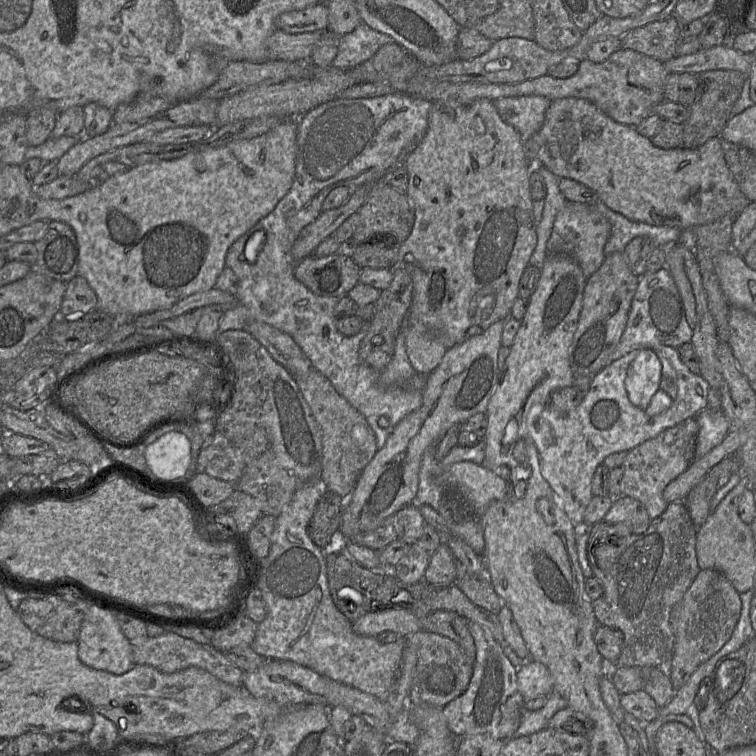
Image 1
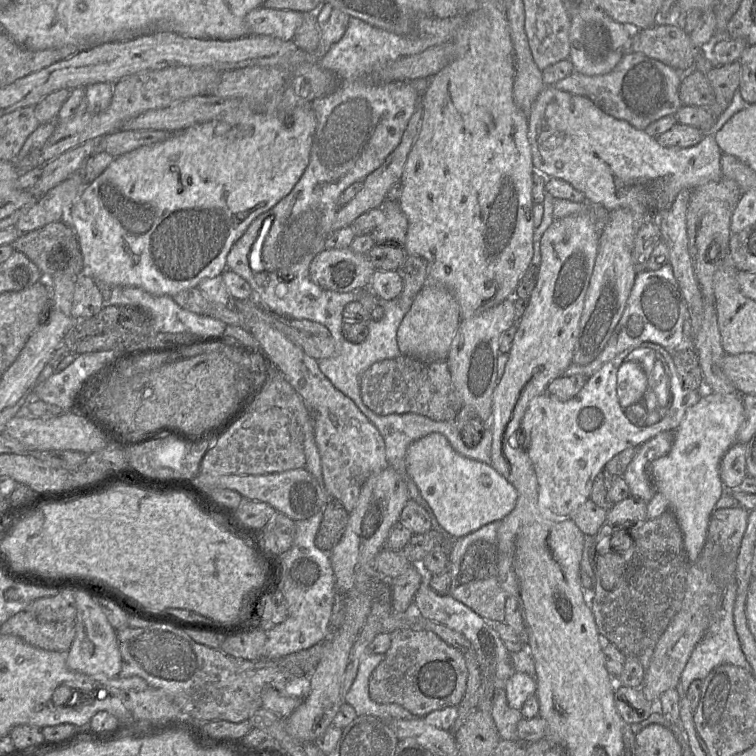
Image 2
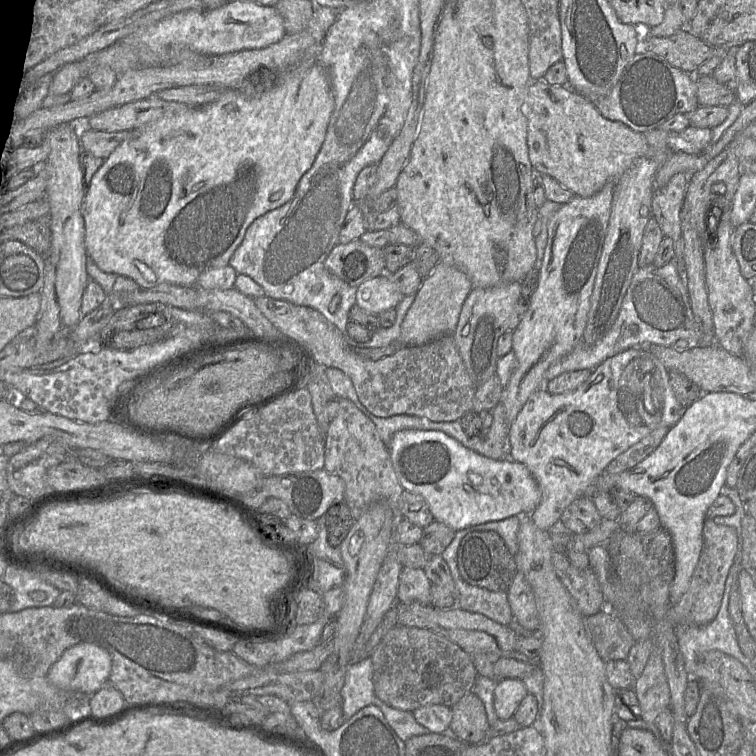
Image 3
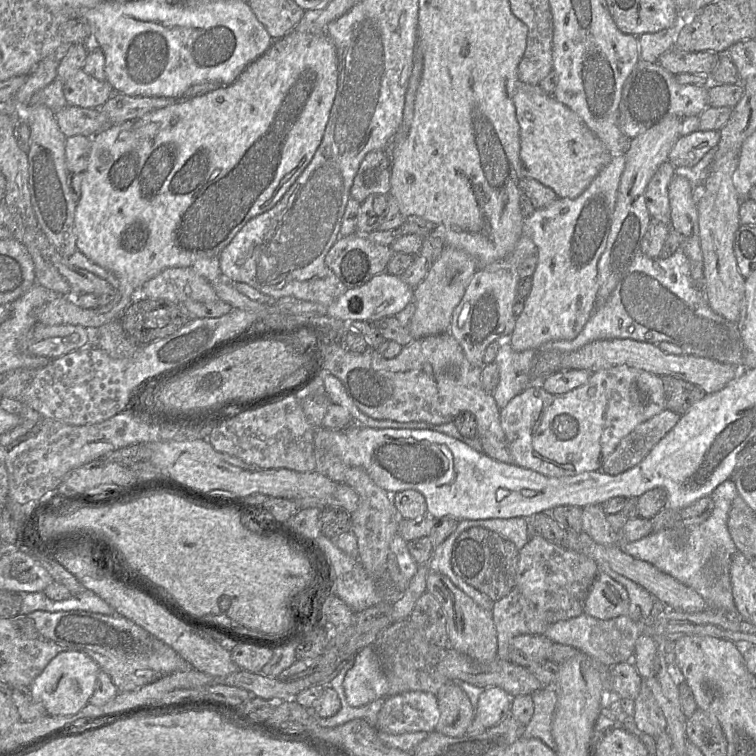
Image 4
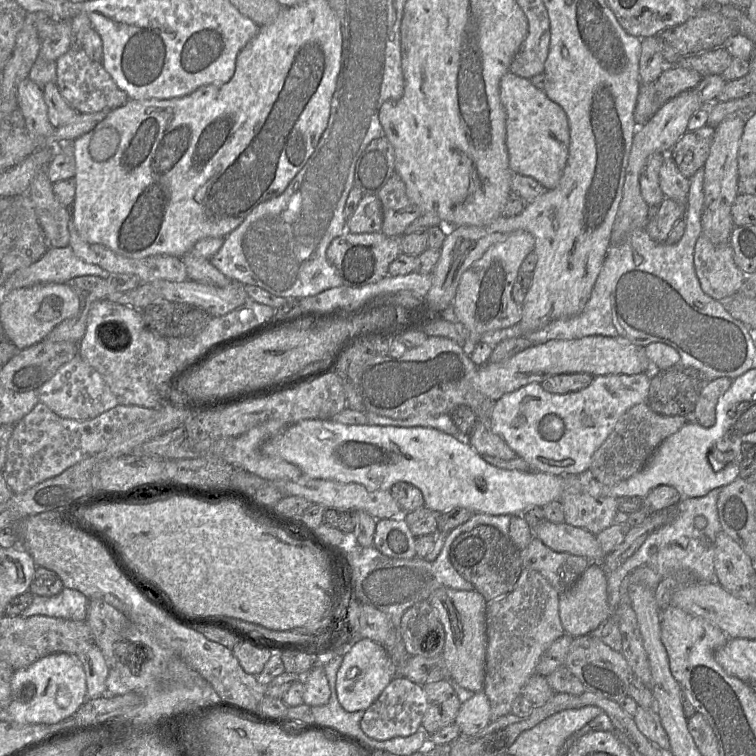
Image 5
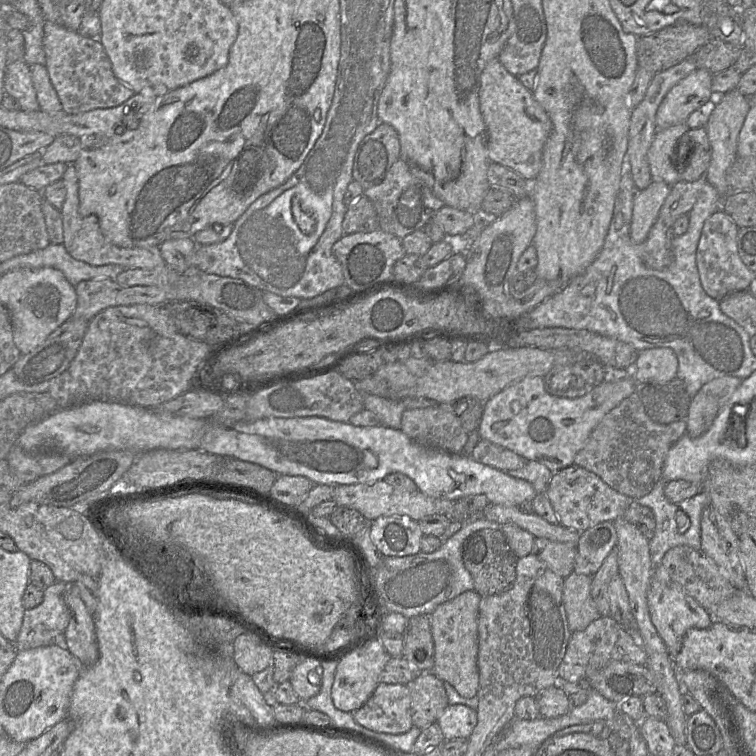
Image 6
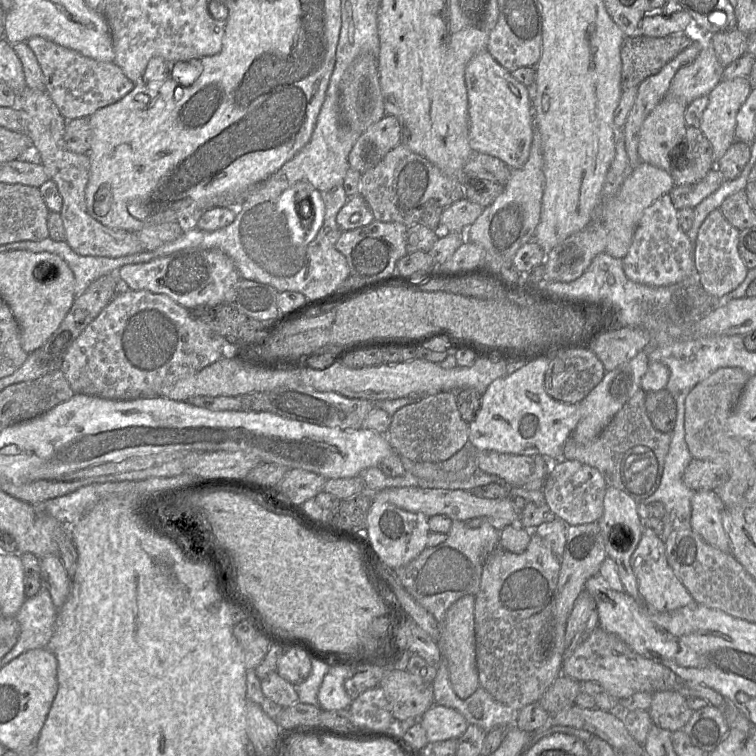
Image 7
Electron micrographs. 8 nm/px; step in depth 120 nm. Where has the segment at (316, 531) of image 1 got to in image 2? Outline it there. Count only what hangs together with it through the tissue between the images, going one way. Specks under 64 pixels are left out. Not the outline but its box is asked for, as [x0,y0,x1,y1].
[315,497,349,553]

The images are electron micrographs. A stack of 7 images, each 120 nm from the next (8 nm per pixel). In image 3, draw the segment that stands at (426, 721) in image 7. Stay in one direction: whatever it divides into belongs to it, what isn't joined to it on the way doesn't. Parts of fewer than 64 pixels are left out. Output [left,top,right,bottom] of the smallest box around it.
[494,678,528,719]

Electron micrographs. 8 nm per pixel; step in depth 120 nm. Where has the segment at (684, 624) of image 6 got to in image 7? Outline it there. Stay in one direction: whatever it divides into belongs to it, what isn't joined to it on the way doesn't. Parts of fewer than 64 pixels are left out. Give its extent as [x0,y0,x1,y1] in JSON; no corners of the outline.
[631,528,696,612]

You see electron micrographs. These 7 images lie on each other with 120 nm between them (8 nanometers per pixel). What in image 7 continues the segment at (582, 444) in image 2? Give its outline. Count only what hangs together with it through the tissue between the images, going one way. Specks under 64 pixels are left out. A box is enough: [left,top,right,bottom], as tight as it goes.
[468,354,580,461]

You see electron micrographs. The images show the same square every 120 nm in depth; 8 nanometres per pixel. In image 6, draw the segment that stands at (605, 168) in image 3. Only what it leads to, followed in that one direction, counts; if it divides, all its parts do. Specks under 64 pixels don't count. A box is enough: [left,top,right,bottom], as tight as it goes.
[479,60,552,182]

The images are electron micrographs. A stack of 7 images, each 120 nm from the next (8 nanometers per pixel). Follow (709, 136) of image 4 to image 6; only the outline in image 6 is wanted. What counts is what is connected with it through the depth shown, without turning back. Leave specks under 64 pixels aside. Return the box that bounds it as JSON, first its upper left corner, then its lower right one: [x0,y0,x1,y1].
[675,127,711,182]

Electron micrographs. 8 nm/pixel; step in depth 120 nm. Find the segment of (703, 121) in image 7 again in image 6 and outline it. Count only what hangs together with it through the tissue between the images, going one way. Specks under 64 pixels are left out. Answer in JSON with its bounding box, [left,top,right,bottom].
[705,89,750,198]

